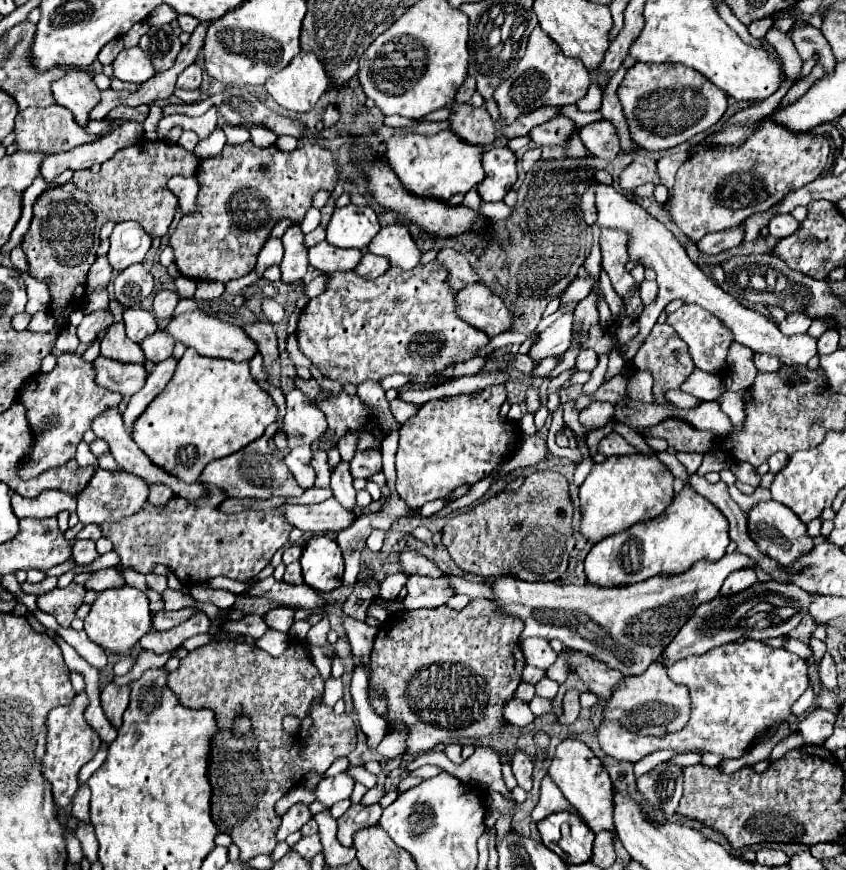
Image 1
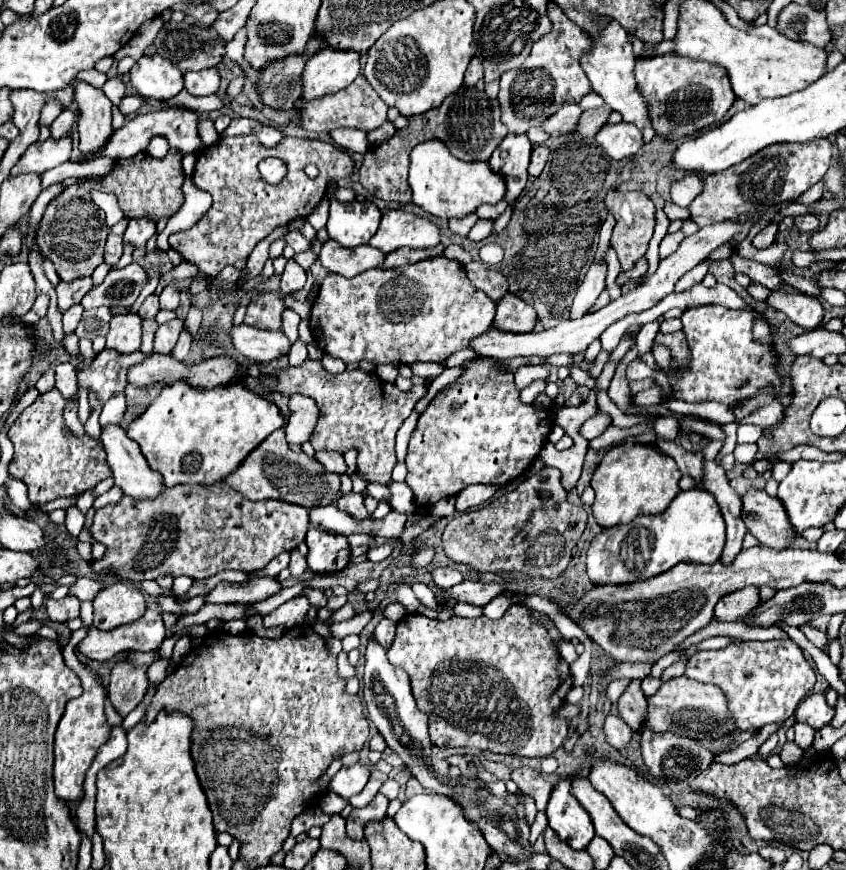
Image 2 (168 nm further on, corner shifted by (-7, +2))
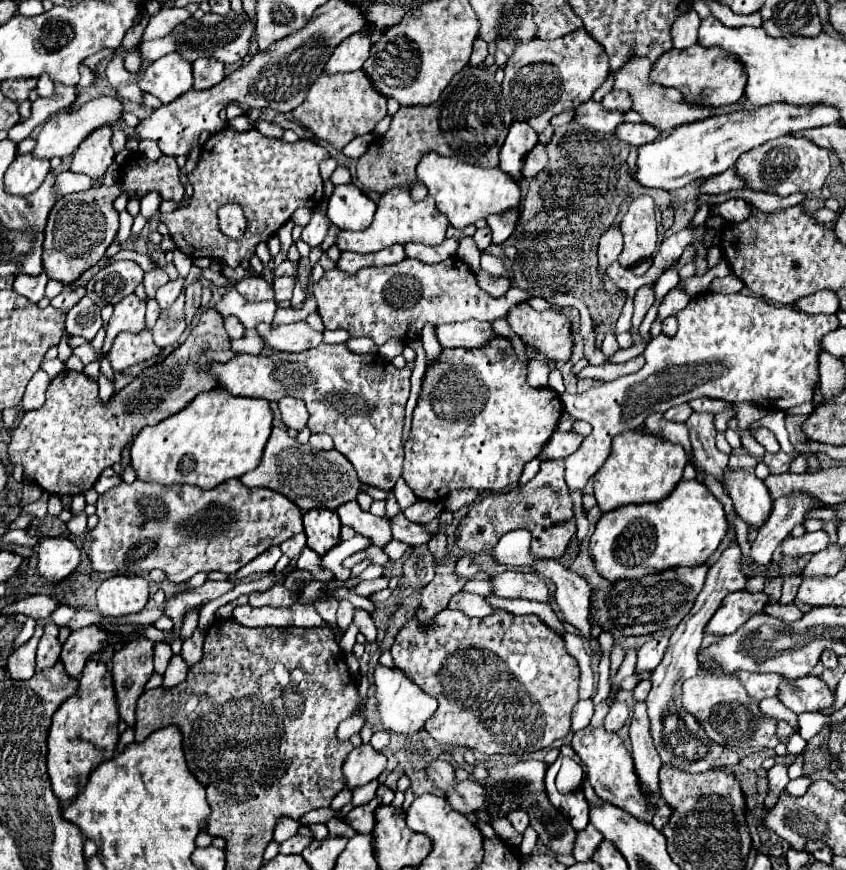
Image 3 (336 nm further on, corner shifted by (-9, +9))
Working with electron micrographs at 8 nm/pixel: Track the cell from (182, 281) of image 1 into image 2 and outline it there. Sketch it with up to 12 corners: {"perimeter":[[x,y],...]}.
{"perimeter":[[261,293],[247,305],[245,323],[281,329],[283,299]]}

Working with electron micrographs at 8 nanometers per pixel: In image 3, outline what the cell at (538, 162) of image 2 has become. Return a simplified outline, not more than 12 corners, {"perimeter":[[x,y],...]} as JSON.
{"perimeter":[[537,144],[523,166],[523,176],[537,176],[547,166],[547,146]]}

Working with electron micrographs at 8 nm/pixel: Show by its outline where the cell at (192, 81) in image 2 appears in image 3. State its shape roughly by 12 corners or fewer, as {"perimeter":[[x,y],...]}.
{"perimeter":[[211,58],[193,62],[195,90],[213,88],[225,78],[223,64]]}

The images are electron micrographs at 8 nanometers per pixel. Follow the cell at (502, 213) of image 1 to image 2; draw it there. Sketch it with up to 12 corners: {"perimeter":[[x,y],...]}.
{"perimeter":[[477,221],[469,231],[473,243],[483,241],[493,227],[493,221]]}

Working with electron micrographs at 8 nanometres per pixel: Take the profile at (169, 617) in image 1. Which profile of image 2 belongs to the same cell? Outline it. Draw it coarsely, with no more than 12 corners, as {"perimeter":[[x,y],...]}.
{"perimeter":[[157,609],[115,631],[89,627],[77,651],[107,661],[123,651],[153,651],[165,637]]}

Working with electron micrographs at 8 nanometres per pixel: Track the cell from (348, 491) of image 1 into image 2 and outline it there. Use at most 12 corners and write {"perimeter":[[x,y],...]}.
{"perimeter":[[361,493],[343,495],[337,507],[357,521],[369,517]]}

